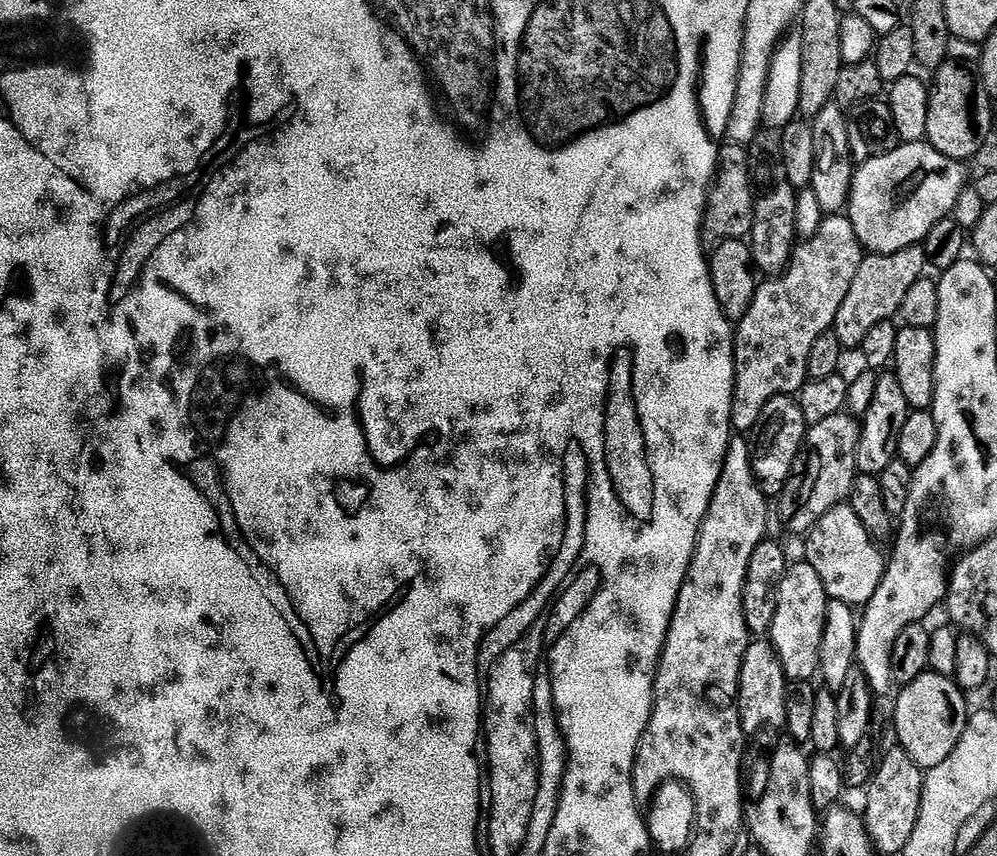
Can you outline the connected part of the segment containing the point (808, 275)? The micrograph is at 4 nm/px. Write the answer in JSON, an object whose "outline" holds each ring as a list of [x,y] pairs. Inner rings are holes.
{"outline":[[[829,215],[821,220],[820,229],[804,245],[801,243],[793,251],[786,270],[775,278],[768,278],[765,284],[763,282],[757,287],[748,313],[739,320],[734,332],[734,344],[752,344],[747,352],[756,352],[756,348],[772,348],[772,344],[780,344],[780,348],[784,348],[784,328],[788,328],[788,336],[792,336],[792,328],[796,328],[796,340],[792,340],[792,344],[796,344],[796,380],[792,380],[792,388],[797,392],[808,380],[810,346],[814,346],[821,334],[835,325],[838,310],[842,302],[846,302],[846,294],[850,294],[850,282],[854,282],[854,274],[858,274],[862,259],[861,242],[856,237],[853,223],[847,215]]]}

